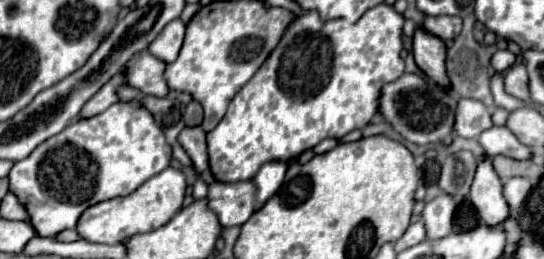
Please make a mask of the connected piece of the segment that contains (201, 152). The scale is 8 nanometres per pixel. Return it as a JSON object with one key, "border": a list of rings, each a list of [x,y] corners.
{"border":[[[194,127],[194,129],[184,129],[178,137],[180,145],[184,147],[184,151],[194,161],[196,171],[208,169],[208,151],[206,151],[206,137],[204,135],[206,133],[200,127]]]}

